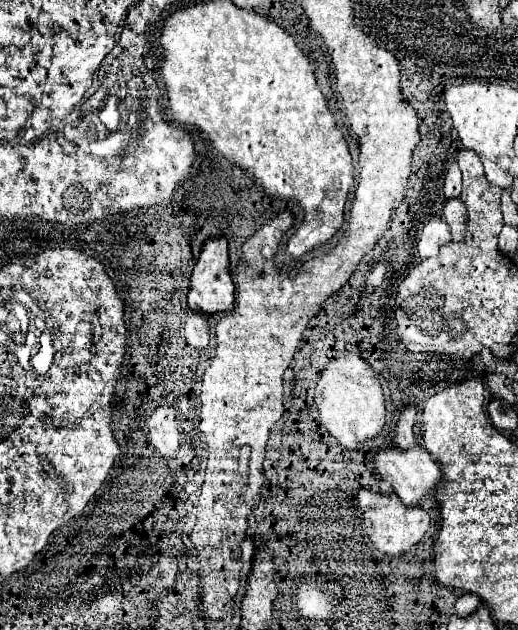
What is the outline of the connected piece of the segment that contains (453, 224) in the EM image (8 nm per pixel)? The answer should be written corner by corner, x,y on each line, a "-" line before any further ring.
451,198
445,202
443,218
451,228
451,238
455,242
461,240
465,236
465,230
467,230
467,214
465,214
465,206
459,198

